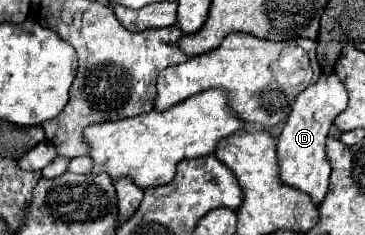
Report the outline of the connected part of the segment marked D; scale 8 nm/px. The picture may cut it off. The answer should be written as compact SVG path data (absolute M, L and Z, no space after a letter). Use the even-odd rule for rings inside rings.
M335 72L321 74L315 84L307 86L297 96L277 142L281 180L297 190L307 192L315 204L323 202L329 186L329 174L331 174L331 166L325 156L325 140L335 118L347 108L347 102L349 102L349 94L343 80Z

